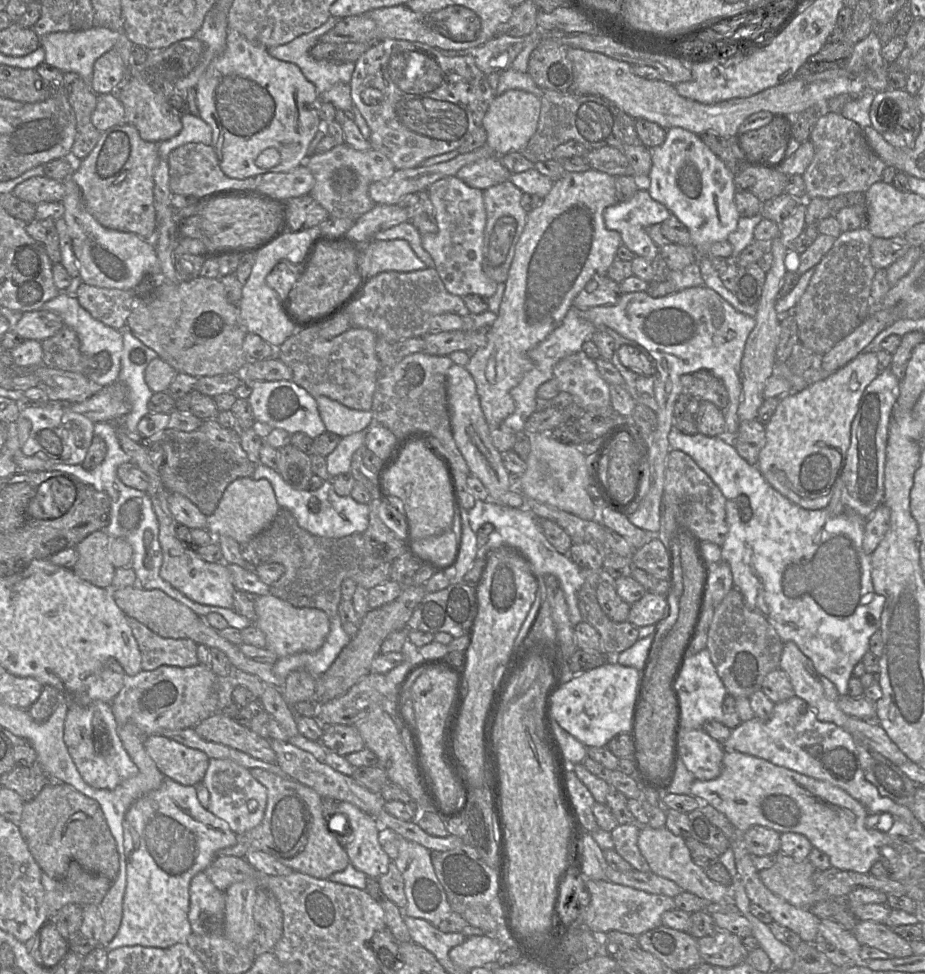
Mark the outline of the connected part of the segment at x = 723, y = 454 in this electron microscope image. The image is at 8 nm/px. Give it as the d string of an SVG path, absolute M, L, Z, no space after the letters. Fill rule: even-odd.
M672 426L668 435L668 442L670 444L670 449L679 450L688 454L713 480L727 499L726 521L729 532L726 541L721 546L721 561L726 562L731 568L734 588L741 592L745 603L749 608L758 611L763 617L765 617L784 643L794 642L800 651L812 661L815 670L835 685L839 695L846 696L847 685L849 679L852 677L853 668L857 663L862 661L863 656L870 651L869 640L871 636L880 629L881 614L885 604L885 597L876 594L874 591L871 559L870 556L864 552L862 546L867 519L849 511L845 511L837 517L831 517L826 509L807 510L794 504L766 481L756 465L751 465L744 460L738 454L733 443L726 437L709 437L701 433L686 435ZM741 494L748 496L750 500L750 506L747 508L738 507L737 502L734 501L734 499ZM832 639L836 639L840 643L841 650L835 651L832 648Z

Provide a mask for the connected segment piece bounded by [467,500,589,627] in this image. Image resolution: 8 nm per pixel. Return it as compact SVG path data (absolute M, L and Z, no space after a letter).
M476 500L474 507L467 511L472 531L476 533L484 523L492 523L495 530L500 533L504 545L514 549L518 557L527 563L531 569L530 574L537 579L538 583L538 577L541 575L552 574L556 576L565 595L572 626L574 627L583 621L578 607L577 593L585 582L581 572L589 568L581 568L568 554L557 552L538 526L538 518L541 517L536 517L526 507L513 508L493 500Z

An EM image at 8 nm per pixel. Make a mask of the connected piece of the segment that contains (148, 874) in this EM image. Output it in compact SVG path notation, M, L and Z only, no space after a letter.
M165 777L160 788L137 799L127 810L124 821L124 851L127 865L127 885L122 904L122 920L117 934L105 946L107 952L122 946L168 948L187 943L192 933L189 922L189 886L191 879L217 857L221 849L237 843L237 834L223 819L204 808L195 786L184 786Z

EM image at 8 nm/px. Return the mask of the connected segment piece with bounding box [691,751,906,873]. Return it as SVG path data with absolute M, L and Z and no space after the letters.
M726 751L722 760L722 770L721 770L720 775L712 780L707 780L707 781L695 779L691 785L691 795L704 799L708 804L713 806L716 810L718 810L722 814L724 814L729 819L729 821L734 825L734 827L740 832L745 832L753 826L764 826L764 827L773 829L779 832L780 834L792 832L792 833L798 833L805 836L811 842L814 848L827 854L830 858L831 866L839 870L853 871L853 872L858 872L858 873L868 873L870 872L870 869L875 862L881 861L880 851L883 846L885 846L887 843L893 843L897 841L906 841L906 840L900 840L897 838L892 838L891 836L883 832L880 832L875 829L867 828L865 826L865 819L868 816L867 810L859 801L851 797L844 790L836 786L833 786L828 782L818 780L818 779L806 776L804 774L800 774L798 772L787 769L785 767L774 765L770 763L769 761L764 760L762 758L747 755L741 752Z

